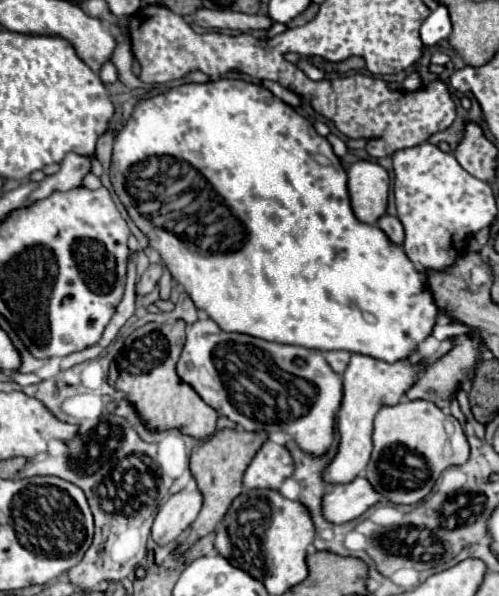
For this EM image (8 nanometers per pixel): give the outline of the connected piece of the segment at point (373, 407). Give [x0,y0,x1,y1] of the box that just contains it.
[325,353,423,483]

